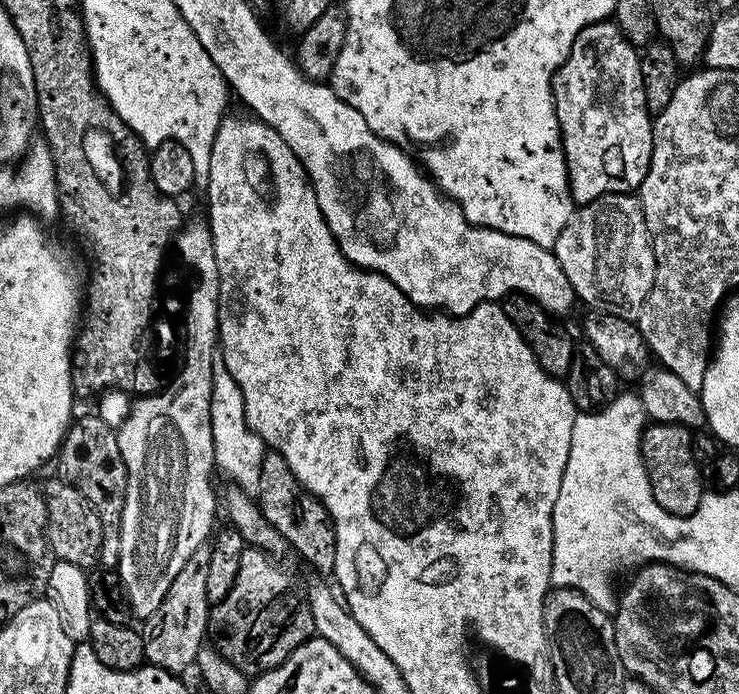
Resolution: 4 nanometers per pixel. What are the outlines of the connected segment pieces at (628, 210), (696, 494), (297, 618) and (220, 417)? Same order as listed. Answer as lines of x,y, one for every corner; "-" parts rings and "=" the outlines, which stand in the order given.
635,195
599,196
594,202
579,205
573,211
570,222
566,222
562,234
558,234
554,251
558,266
562,266
562,274
566,274
570,286
576,292
577,301
585,300
589,304
587,307
597,312
635,321
642,310
642,302
646,302
646,294
650,294
654,286
656,277
654,250
646,230
642,206
=
652,422
640,435
640,453
646,466
650,490
658,506
675,516
694,514
706,491
706,485
700,481
701,465
697,464
694,458
692,433
693,429
687,428
685,424
=
245,547
238,562
238,578
222,602
211,605
207,639
228,662
234,662
249,678
274,670
298,646
313,639
316,627
305,589
271,555
=
217,354
214,358
214,366
212,367
212,397
210,398
210,430
214,438
214,454
216,455
216,465
219,471
224,471
226,475
232,479
231,483
245,493
255,493
259,488
258,474
262,474
262,458
266,451
266,445
258,434
254,434
254,430
246,422
246,406
242,398
242,390
238,386
238,382
234,382
234,378
230,374
230,370
226,370
223,356

